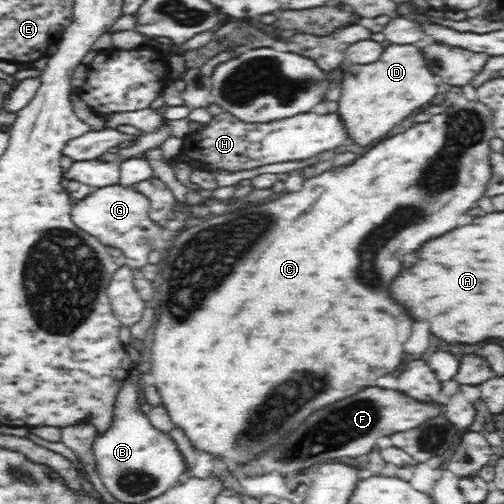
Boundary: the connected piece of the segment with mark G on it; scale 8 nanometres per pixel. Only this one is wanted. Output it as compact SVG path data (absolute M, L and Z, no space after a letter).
M116 184L96 189L82 200L74 201L71 208L71 219L73 223L86 231L89 235L95 236L107 247L117 248L125 254L125 258L132 260L140 260L147 262L146 258L151 252L151 245L148 245L153 239L160 238L163 230L166 230L158 223L155 223L148 216L150 201L144 193L138 192L136 189L124 185Z

